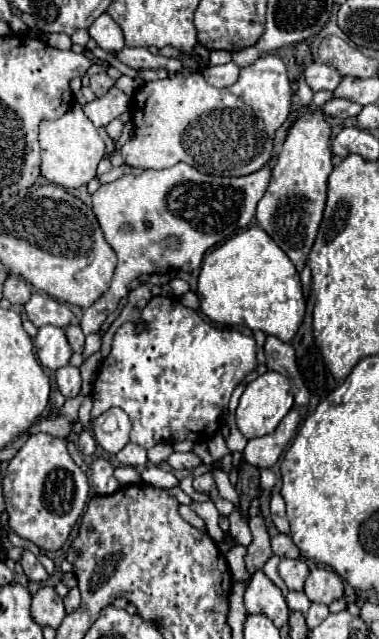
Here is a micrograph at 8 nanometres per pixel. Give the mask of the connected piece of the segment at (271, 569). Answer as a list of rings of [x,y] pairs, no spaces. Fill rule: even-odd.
[[[273,555],[267,563],[265,563],[265,567],[263,567],[263,571],[265,571],[265,575],[283,591],[283,593],[287,593],[289,589],[287,589],[287,585],[283,583],[283,579],[279,577],[279,573],[277,573],[277,563],[279,563],[279,557],[277,555]]]

